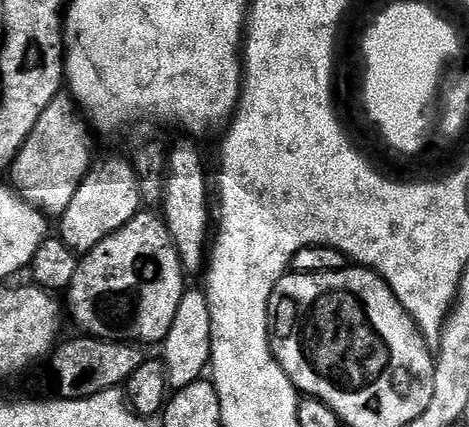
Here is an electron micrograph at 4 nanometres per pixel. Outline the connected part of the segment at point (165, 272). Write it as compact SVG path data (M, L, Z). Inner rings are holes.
M147 211L137 212L134 219L126 222L126 226L110 234L110 238L98 242L98 246L94 246L94 250L86 253L77 263L72 284L66 290L66 297L68 296L68 308L72 311L72 320L81 328L81 333L97 340L133 346L159 345L166 338L174 322L178 302L182 302L186 291L186 273L174 250L167 224L159 215L151 216Z

